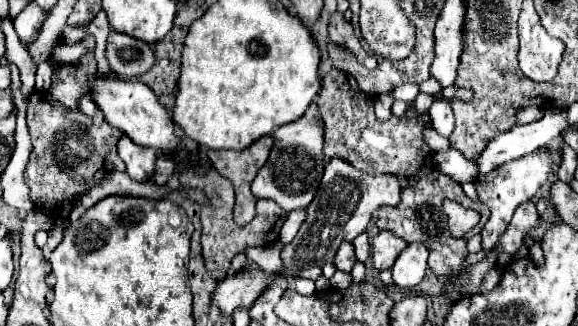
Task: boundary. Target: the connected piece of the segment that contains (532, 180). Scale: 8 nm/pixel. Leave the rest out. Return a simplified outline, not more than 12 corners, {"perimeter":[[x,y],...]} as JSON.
{"perimeter":[[546,150],[476,180],[490,208],[482,250],[496,248],[516,208],[550,176]]}

